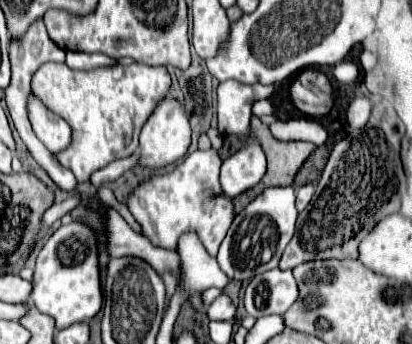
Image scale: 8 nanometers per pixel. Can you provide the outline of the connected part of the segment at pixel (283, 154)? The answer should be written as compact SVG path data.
M258 116L252 118L252 130L254 130L254 136L264 146L264 152L268 158L268 172L252 190L246 190L244 194L234 198L234 210L236 212L244 210L256 198L256 194L260 194L262 190L266 190L270 186L292 186L298 170L302 168L302 164L308 160L308 156L316 148L312 142L276 140L272 136L270 128Z

